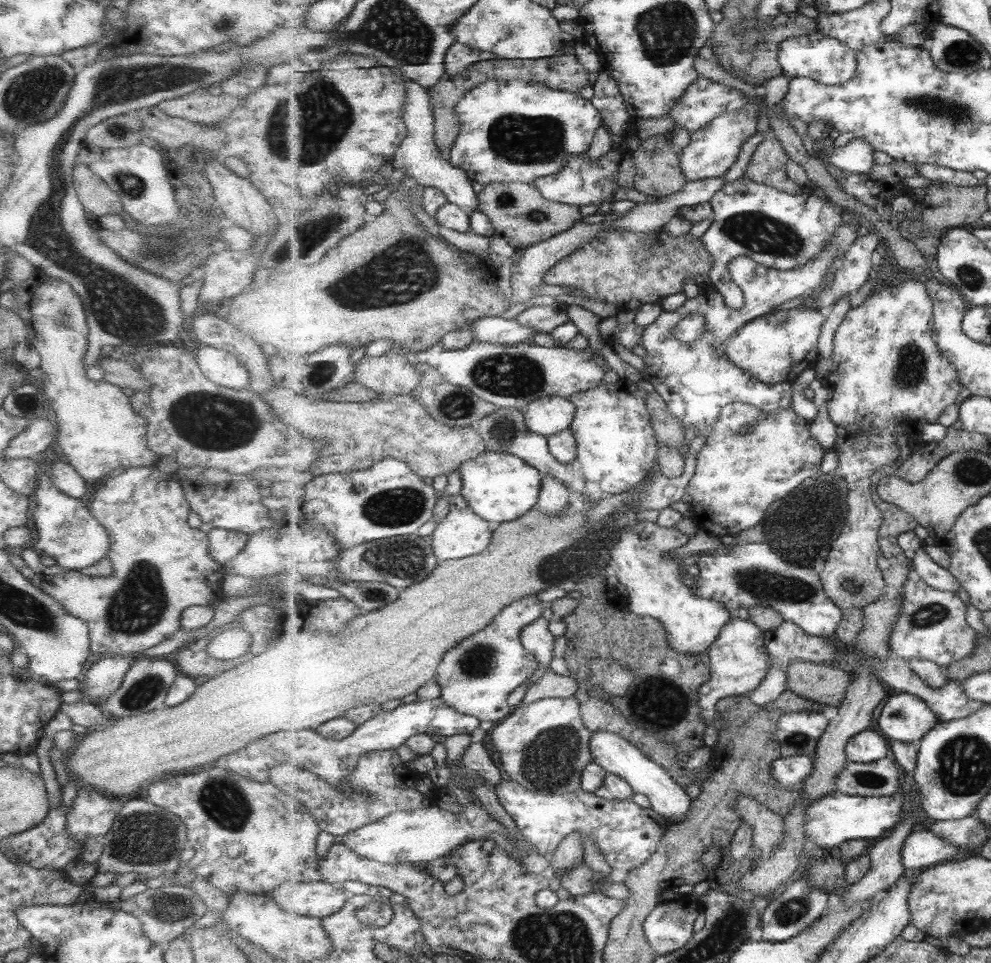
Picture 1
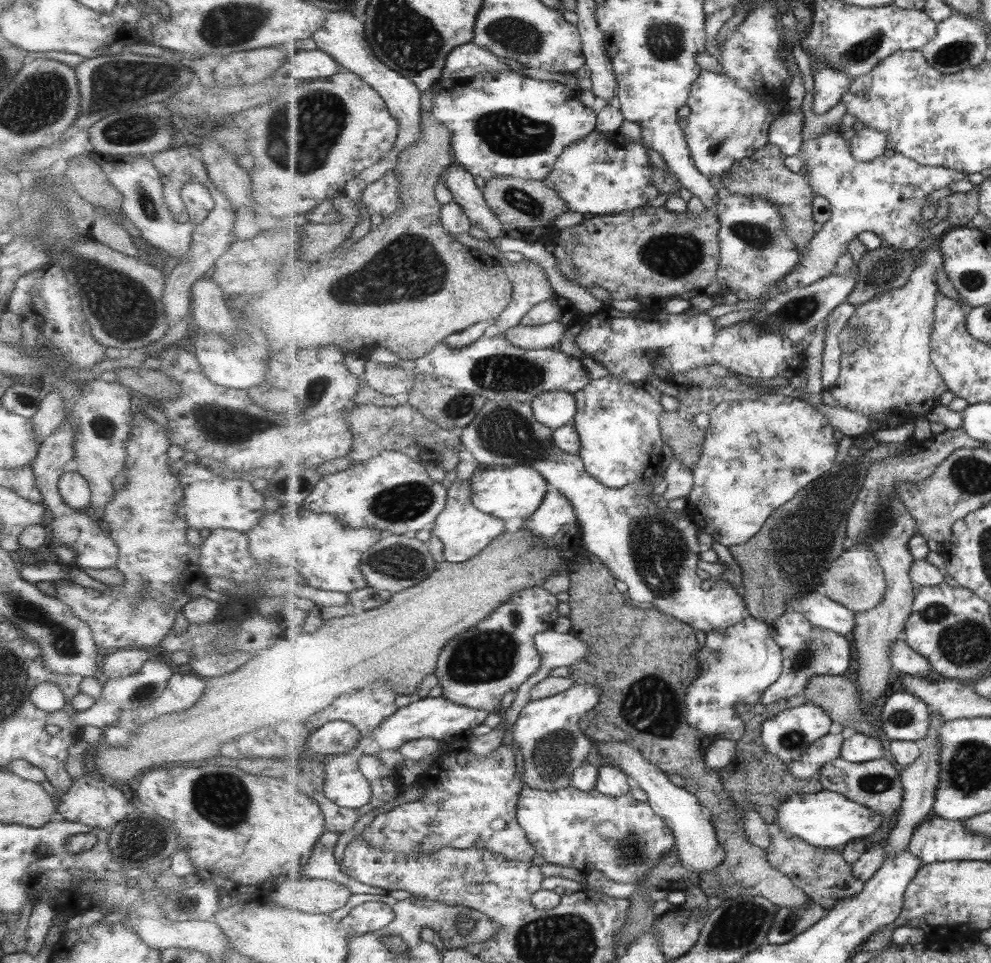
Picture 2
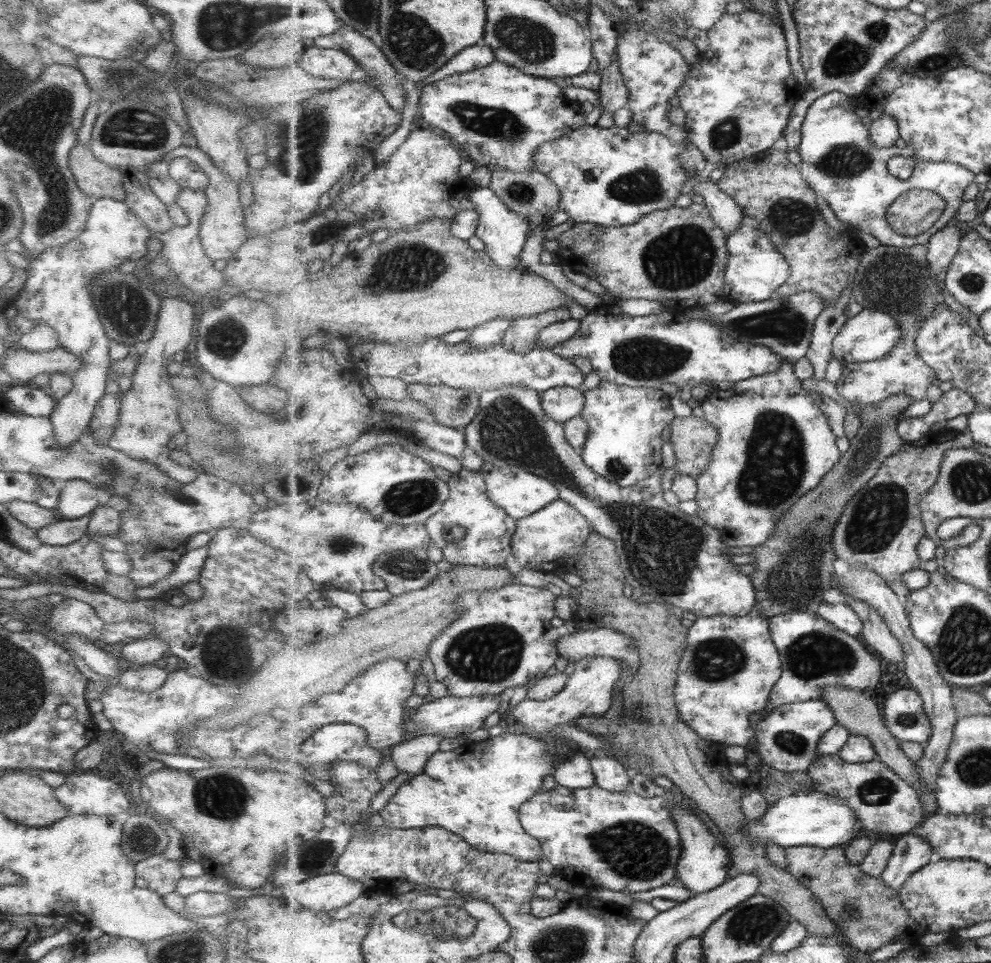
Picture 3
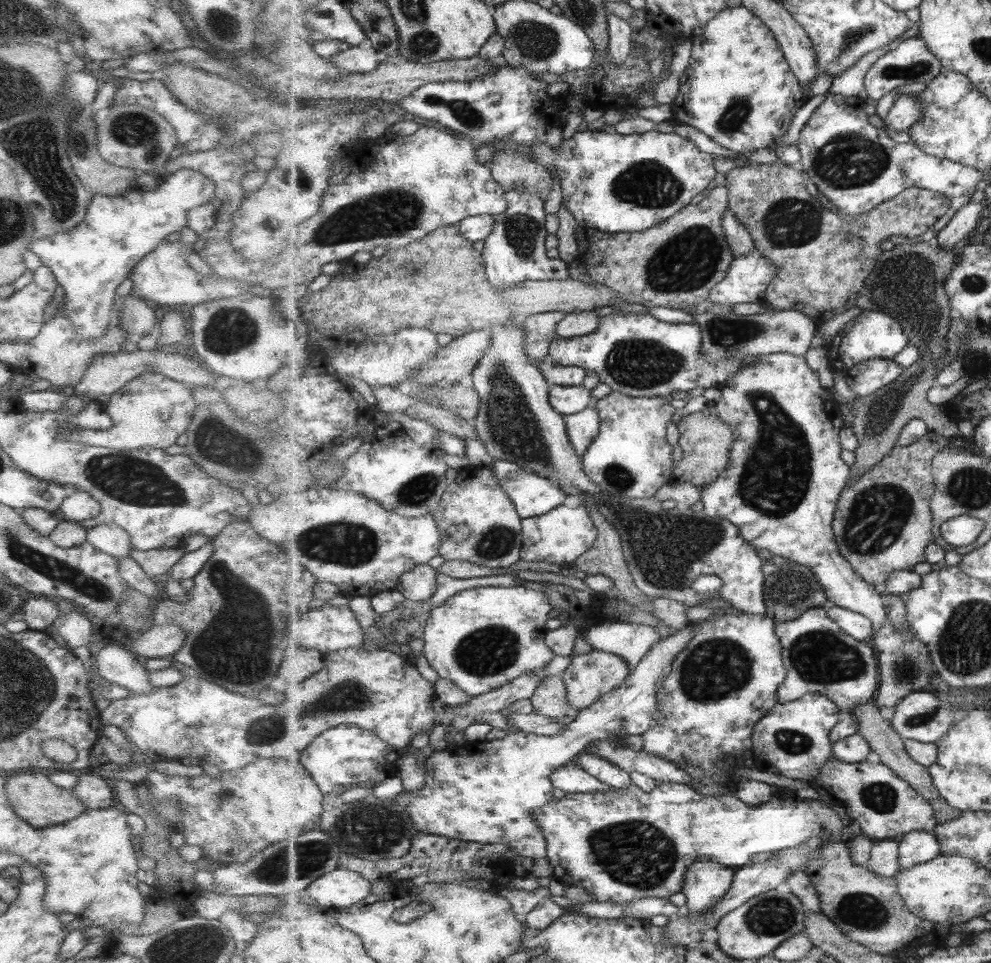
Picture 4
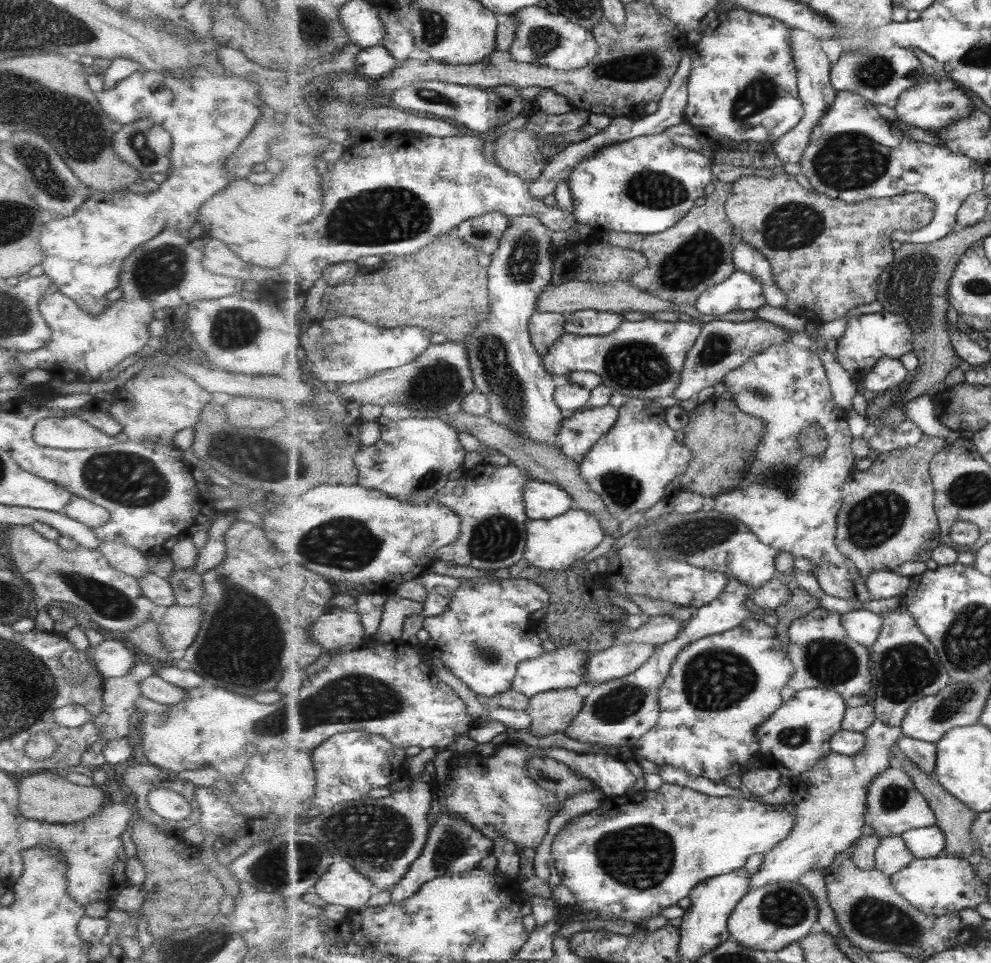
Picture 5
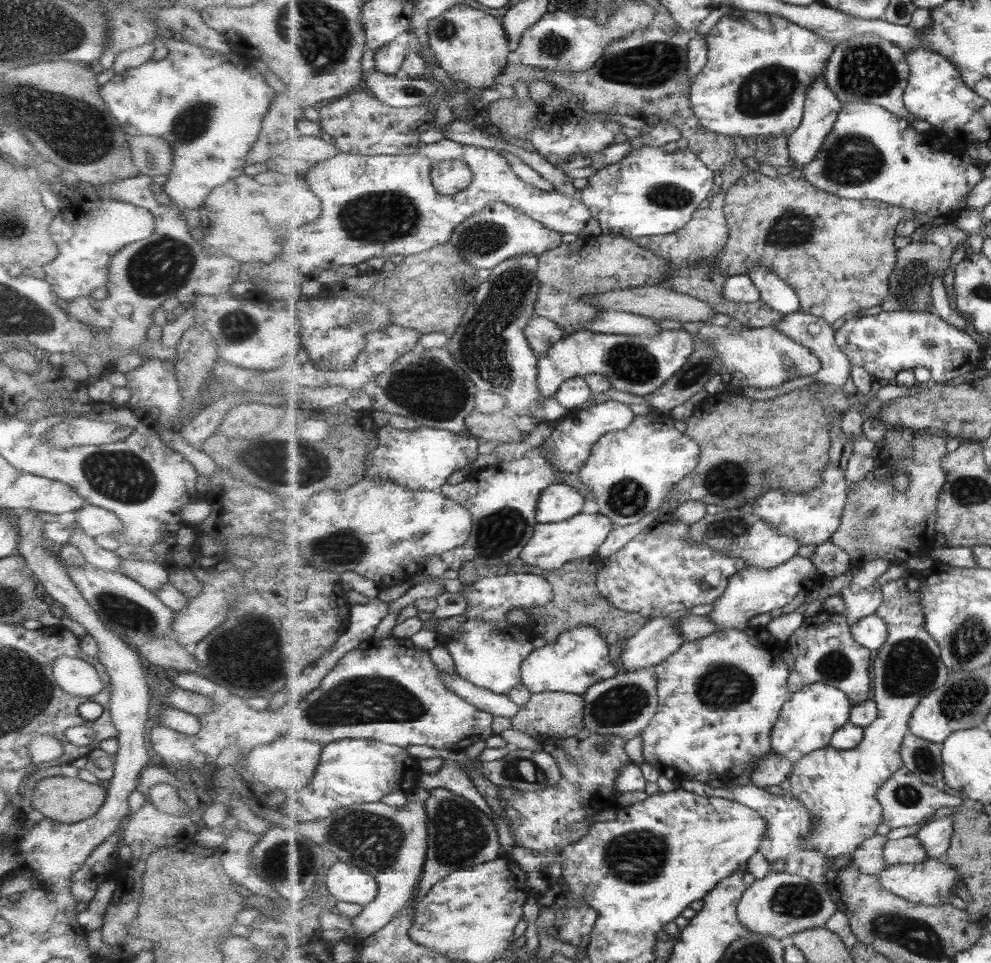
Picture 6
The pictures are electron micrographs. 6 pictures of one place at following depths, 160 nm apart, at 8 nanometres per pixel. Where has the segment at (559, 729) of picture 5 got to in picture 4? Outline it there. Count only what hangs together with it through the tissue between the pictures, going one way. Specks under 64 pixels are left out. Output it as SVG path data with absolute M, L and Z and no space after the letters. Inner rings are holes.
M557 675L547 676L530 699L535 713L550 716L564 726L574 722L580 713L568 703L566 682Z

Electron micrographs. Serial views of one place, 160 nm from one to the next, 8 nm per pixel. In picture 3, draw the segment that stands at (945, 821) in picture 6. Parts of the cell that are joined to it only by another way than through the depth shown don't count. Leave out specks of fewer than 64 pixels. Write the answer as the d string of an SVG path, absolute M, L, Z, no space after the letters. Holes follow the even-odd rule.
M916 832L902 835L896 840L893 856L881 878L889 888L900 892L915 872L921 871L935 859L933 847L924 837Z

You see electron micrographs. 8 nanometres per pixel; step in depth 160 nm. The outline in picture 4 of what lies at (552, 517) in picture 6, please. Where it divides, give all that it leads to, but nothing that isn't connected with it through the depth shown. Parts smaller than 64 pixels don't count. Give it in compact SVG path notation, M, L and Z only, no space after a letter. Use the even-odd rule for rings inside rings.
M496 459L491 467L523 519L550 513L567 498L568 493L552 479L518 464Z

